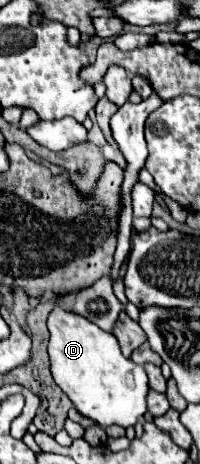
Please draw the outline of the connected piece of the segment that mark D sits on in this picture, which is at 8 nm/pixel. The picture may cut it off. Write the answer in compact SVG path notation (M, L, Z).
M56 306L48 316L48 354L56 384L68 394L80 414L106 428L110 424L134 426L146 412L148 378L140 364L124 358L112 332L104 332L94 322Z

